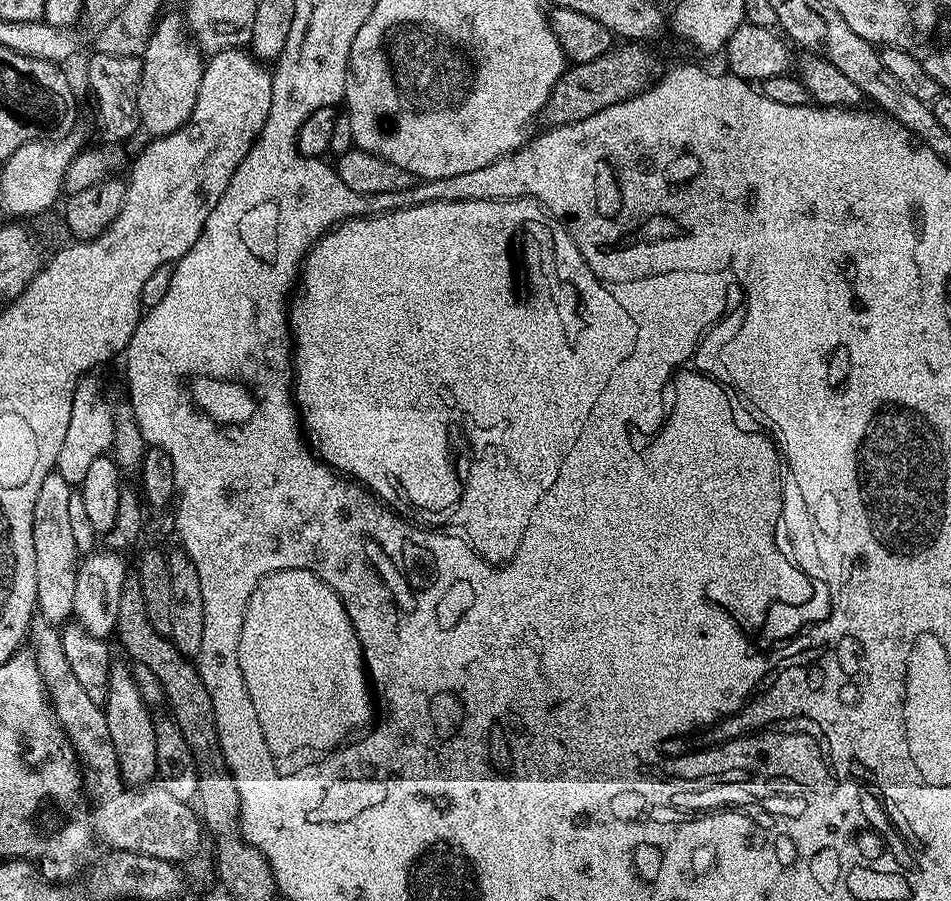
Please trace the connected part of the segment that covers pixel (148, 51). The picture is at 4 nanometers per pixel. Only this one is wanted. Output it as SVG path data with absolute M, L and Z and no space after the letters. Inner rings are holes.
M165 11L157 19L142 53L142 78L138 86L140 127L149 137L168 136L188 123L202 86L205 61L189 35L181 13ZM201 59L201 60L200 60Z

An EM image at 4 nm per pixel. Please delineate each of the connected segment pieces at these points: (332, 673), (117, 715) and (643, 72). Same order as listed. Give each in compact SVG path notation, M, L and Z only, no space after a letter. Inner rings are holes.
M297 568L263 576L254 594L250 594L238 642L238 666L250 694L250 702L254 702L254 714L258 714L260 733L274 758L292 756L307 748L320 752L316 754L327 753L341 747L349 737L373 723L373 693L368 673L364 671L360 643L347 618L332 620L338 608L335 603L328 604L328 596L330 600L330 589L324 581L310 570Z
M113 663L108 672L108 693L103 702L106 727L114 742L114 754L118 754L118 770L130 786L147 786L156 780L158 766L158 742L156 741L156 720L153 709L142 700L132 677L132 669L126 663Z
M624 42L619 46L609 48L606 54L590 62L565 67L564 73L550 90L539 119L545 120L548 126L582 122L582 118L590 118L590 114L598 114L598 110L606 110L606 106L628 100L658 83L666 68L660 65L659 58L648 46L640 42Z

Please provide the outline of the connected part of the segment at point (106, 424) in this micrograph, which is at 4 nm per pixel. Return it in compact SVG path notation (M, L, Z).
M92 374L85 376L74 390L74 398L70 406L70 422L66 426L66 439L62 442L62 450L58 450L54 469L73 486L80 485L82 478L86 478L90 465L97 458L109 455L116 439L117 417L112 416L112 408L104 397L104 388L94 377L95 375Z

